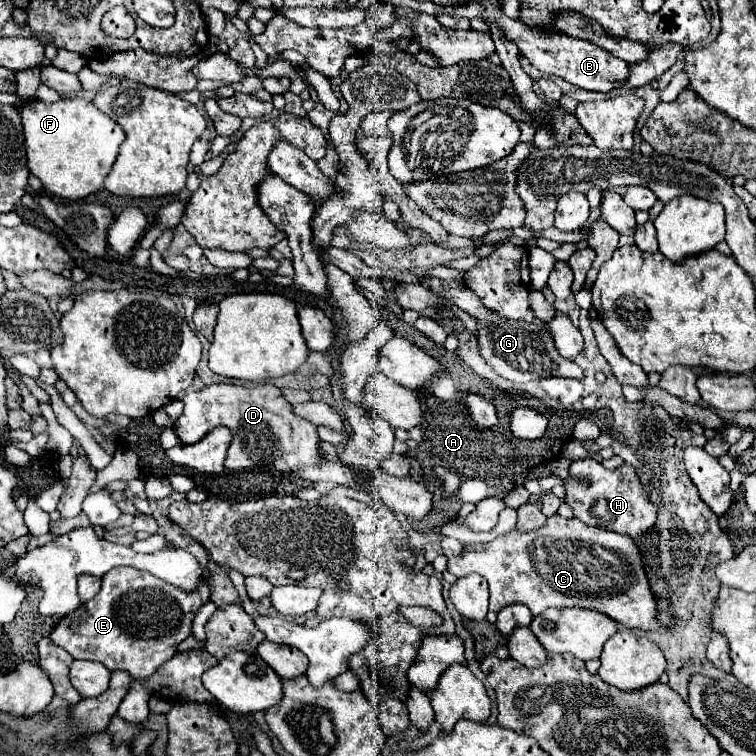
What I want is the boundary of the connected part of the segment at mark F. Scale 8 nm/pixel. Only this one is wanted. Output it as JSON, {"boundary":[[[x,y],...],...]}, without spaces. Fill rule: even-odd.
{"boundary":[[[61,98],[53,104],[31,100],[21,106],[19,114],[23,120],[23,134],[27,146],[27,168],[33,176],[37,176],[43,182],[43,188],[49,194],[75,202],[89,194],[95,194],[103,186],[103,180],[117,158],[119,146],[125,140],[125,134],[119,124],[109,120],[93,102],[87,102],[83,98]]]}

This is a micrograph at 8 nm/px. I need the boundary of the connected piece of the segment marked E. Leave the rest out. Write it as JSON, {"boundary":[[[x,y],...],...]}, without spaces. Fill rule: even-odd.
{"boundary":[[[113,568],[103,576],[101,590],[95,598],[85,602],[75,612],[63,616],[55,630],[51,632],[51,640],[67,650],[75,660],[95,660],[107,666],[111,672],[123,670],[129,672],[131,678],[147,678],[151,676],[165,660],[169,660],[177,652],[177,644],[183,642],[187,636],[191,636],[191,622],[197,614],[197,610],[209,600],[209,588],[207,584],[201,586],[195,592],[183,592],[175,588],[173,584],[137,570],[137,568]]]}

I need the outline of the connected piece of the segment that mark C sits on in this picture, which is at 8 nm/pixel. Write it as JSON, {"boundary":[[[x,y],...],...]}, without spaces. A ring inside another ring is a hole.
{"boundary":[[[555,514],[545,520],[545,526],[533,532],[515,528],[489,544],[473,544],[463,556],[451,558],[447,570],[457,578],[473,572],[483,576],[491,590],[491,612],[499,612],[515,602],[529,606],[533,616],[539,616],[547,608],[577,606],[597,610],[631,630],[669,632],[669,628],[657,620],[659,610],[639,546],[629,536],[587,526],[577,518],[567,520]]]}

